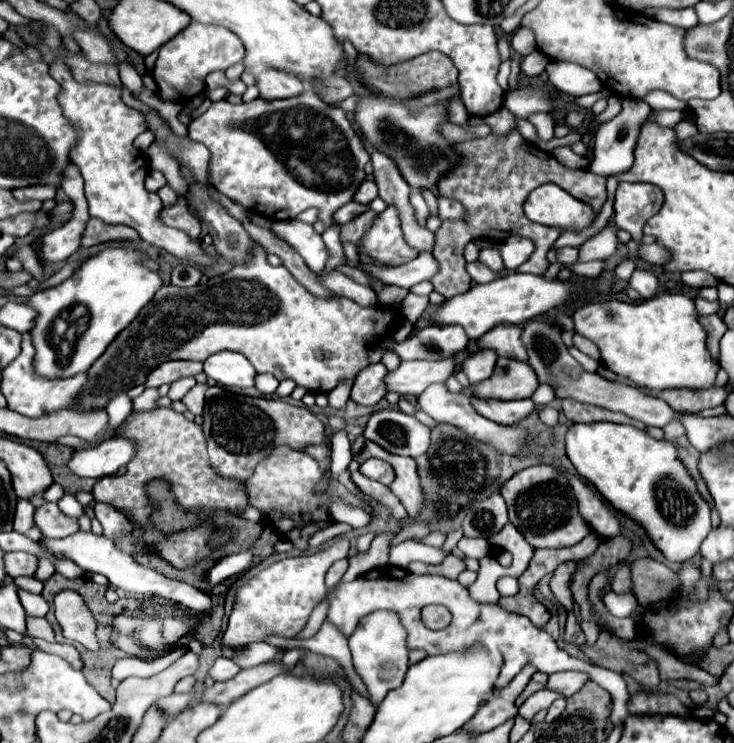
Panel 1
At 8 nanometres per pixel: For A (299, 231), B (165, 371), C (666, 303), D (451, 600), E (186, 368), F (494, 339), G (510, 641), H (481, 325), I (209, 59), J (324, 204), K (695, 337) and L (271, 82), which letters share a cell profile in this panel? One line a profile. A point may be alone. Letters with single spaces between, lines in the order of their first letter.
A
B E
C K
D G
F
H
I
J
L

